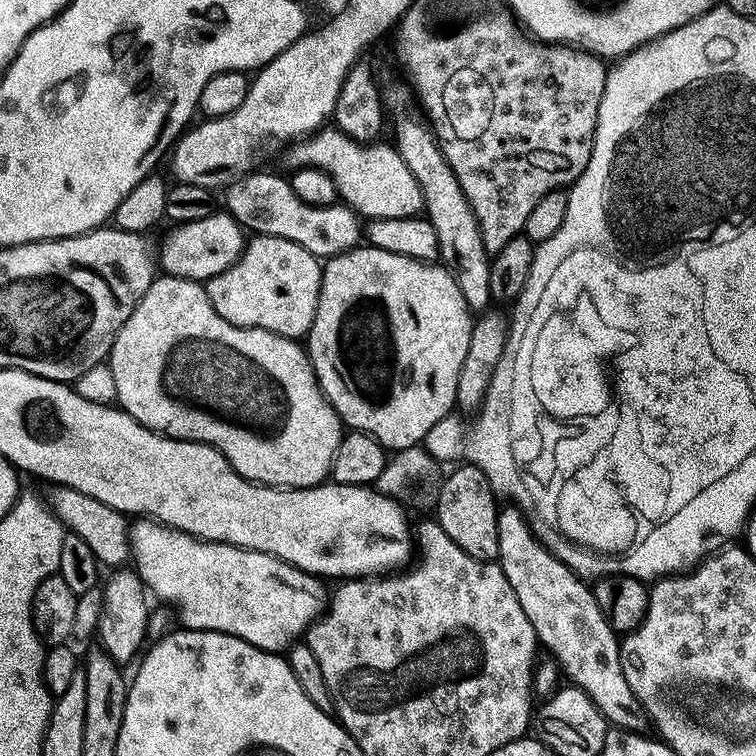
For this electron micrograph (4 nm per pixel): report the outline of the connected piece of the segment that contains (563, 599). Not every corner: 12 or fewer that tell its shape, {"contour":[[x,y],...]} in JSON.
{"contour":[[500,508],[496,562],[611,727],[650,721],[591,587]]}

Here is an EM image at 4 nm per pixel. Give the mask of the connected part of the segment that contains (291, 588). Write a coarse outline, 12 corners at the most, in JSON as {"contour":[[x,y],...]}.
{"contour":[[157,520],[134,570],[184,628],[283,653],[324,615],[325,581]]}

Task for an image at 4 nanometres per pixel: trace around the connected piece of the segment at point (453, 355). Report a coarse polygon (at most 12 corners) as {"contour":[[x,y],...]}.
{"contour":[[323,261],[306,351],[349,429],[419,445],[474,316],[448,268]]}

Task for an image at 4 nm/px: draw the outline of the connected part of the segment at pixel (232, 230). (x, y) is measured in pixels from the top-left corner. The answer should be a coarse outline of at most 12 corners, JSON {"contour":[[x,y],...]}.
{"contour":[[228,213],[176,224],[167,275],[206,282],[234,266],[245,229]]}

